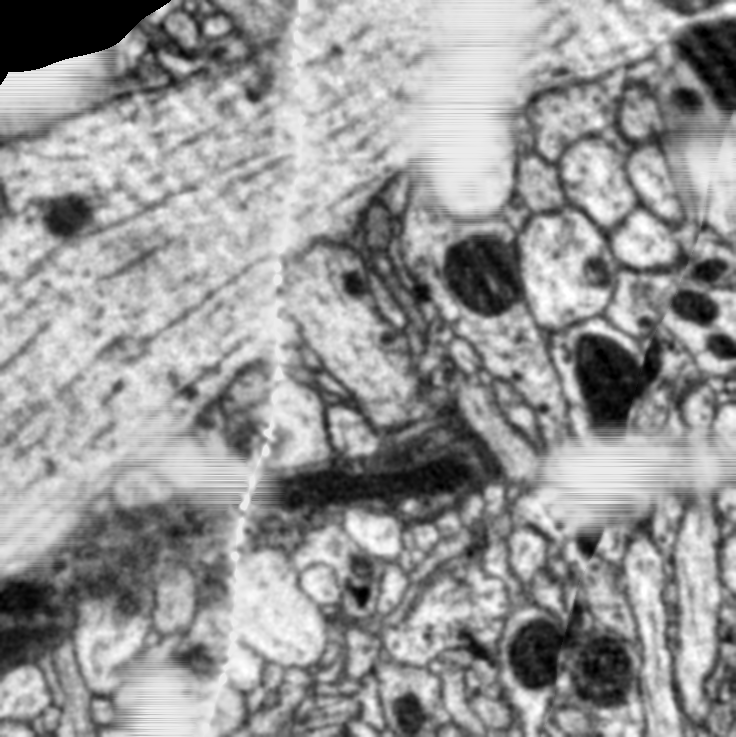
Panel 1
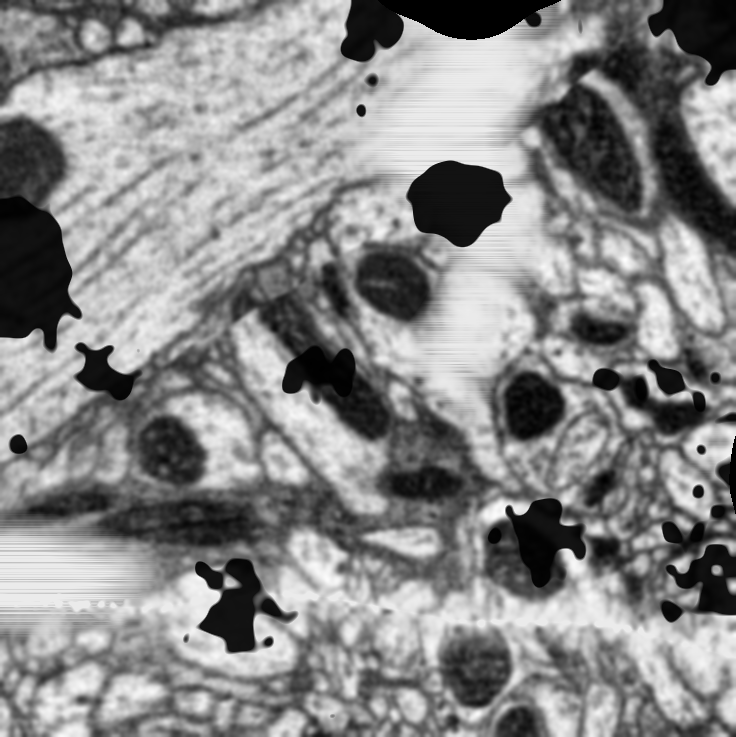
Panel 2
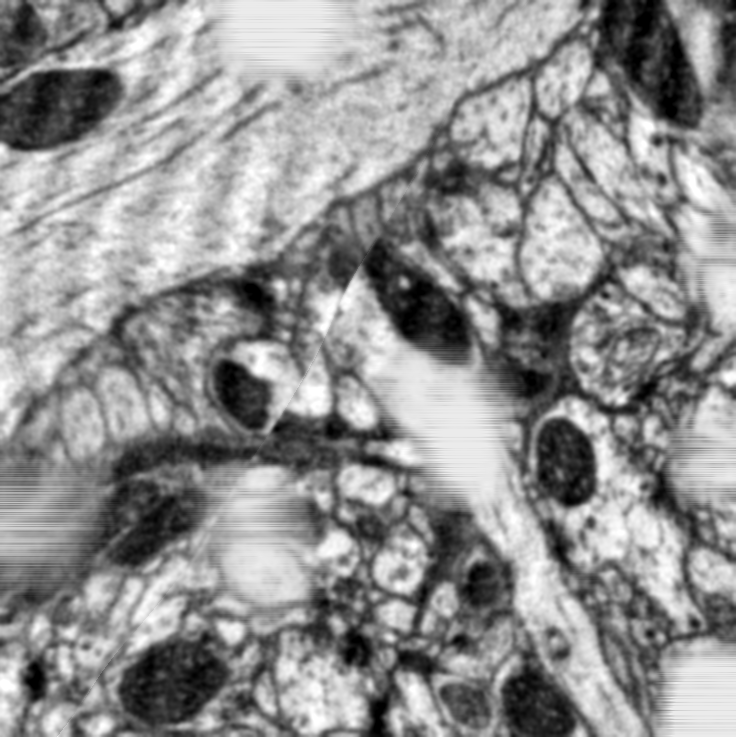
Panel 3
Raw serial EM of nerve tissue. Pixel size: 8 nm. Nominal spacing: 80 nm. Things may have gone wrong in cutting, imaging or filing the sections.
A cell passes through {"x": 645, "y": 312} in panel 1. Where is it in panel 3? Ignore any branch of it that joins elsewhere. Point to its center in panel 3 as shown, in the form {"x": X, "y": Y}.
{"x": 665, "y": 298}

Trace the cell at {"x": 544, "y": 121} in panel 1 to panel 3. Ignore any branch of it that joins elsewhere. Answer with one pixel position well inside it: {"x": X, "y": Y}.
{"x": 564, "y": 78}

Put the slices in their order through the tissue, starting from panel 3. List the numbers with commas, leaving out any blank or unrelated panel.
3, 2, 1

